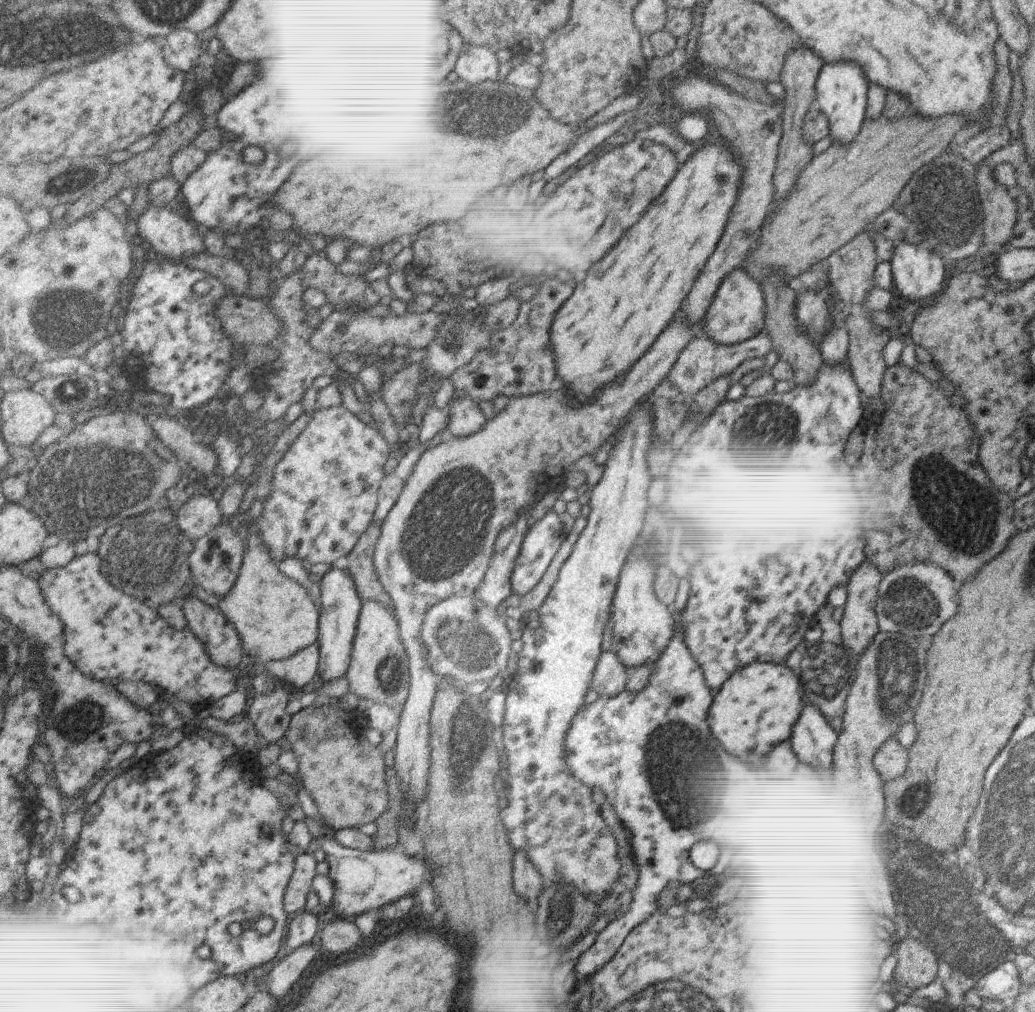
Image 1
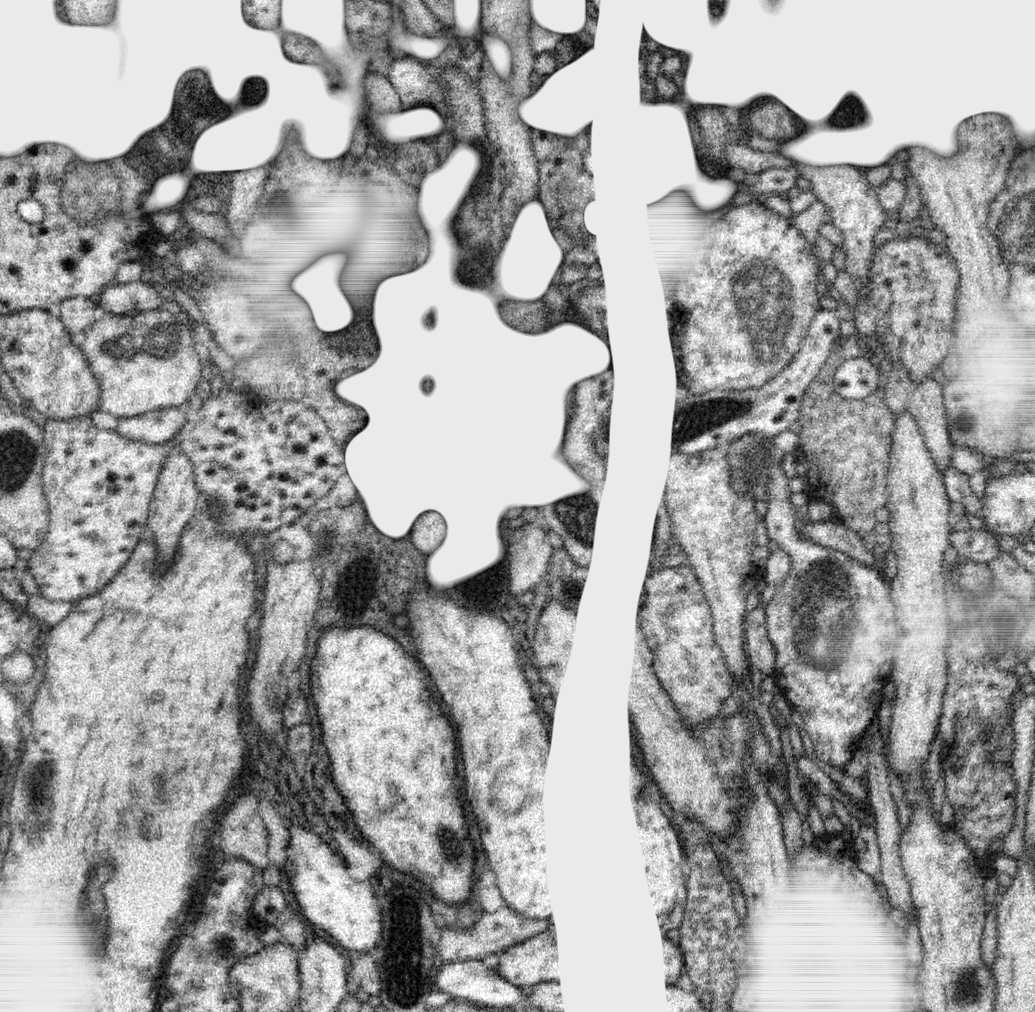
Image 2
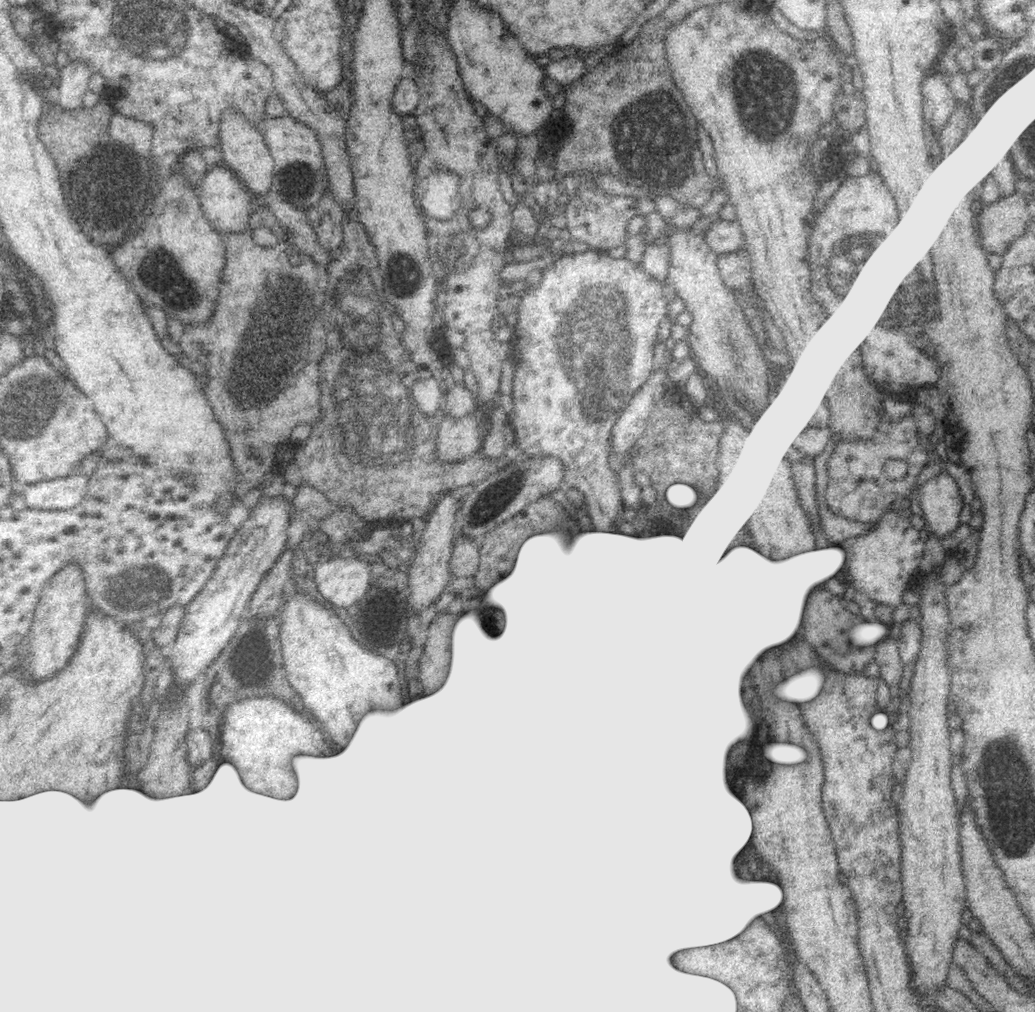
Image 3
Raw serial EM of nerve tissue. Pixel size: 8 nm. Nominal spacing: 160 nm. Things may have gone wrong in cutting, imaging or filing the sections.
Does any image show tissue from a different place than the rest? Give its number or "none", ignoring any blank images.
1

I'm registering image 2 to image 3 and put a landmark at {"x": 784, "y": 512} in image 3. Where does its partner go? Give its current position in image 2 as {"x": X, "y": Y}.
{"x": 919, "y": 451}

